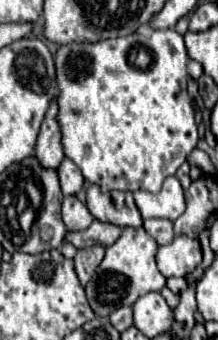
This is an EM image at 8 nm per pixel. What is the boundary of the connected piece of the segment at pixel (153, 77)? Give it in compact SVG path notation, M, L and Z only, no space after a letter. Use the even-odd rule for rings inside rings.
M174 29L150 31L150 35L130 33L126 37L104 39L98 43L68 43L60 45L54 55L56 83L58 83L58 117L62 131L64 155L74 161L84 179L106 191L160 191L162 181L174 175L178 167L188 159L198 143L198 125L194 121L192 101L186 91L186 47L180 33ZM134 45L144 45L152 55L148 69L132 65L130 51Z

